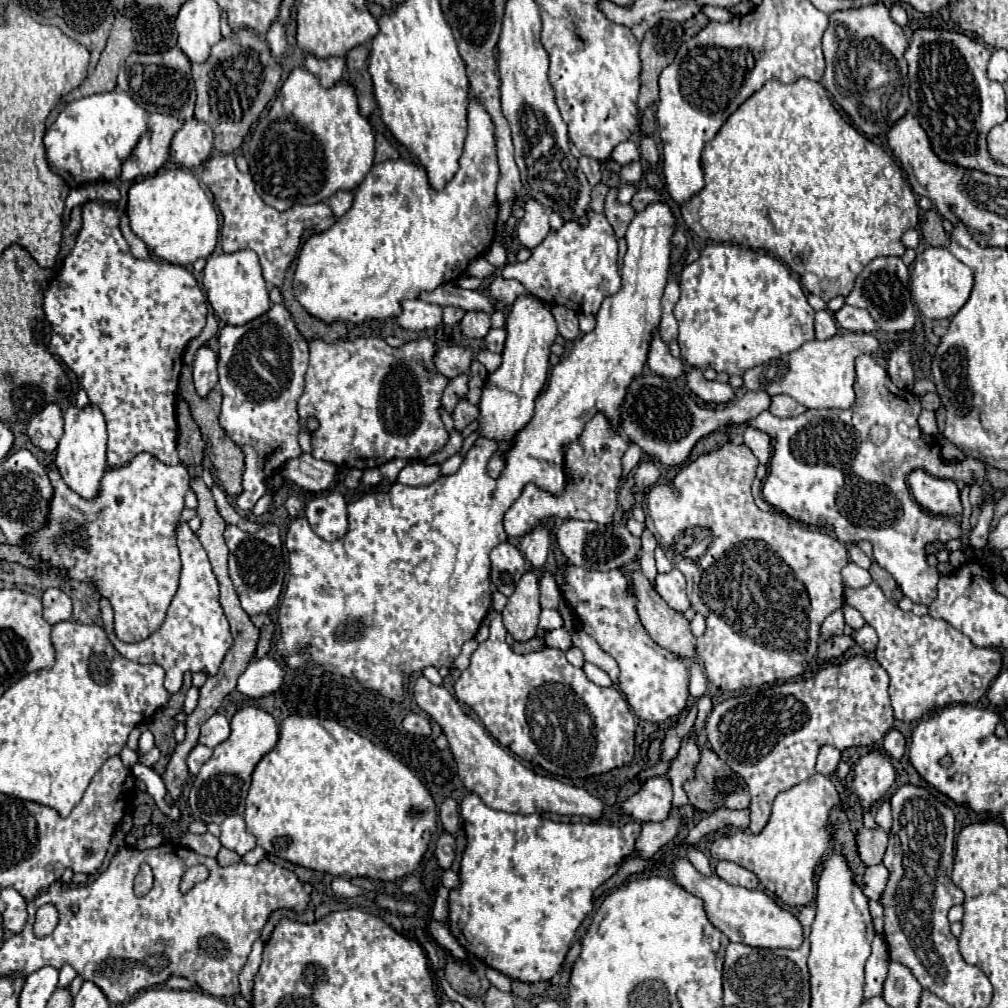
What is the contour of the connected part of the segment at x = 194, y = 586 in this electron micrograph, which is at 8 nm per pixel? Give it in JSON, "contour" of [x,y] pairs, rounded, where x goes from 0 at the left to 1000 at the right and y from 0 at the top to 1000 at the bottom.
{"contour":[[[179,519],[175,523],[175,535],[179,541],[179,555],[181,555],[177,584],[175,584],[175,590],[167,602],[163,618],[145,636],[135,638],[135,640],[121,638],[113,630],[109,598],[103,592],[99,594],[99,612],[103,616],[103,626],[109,634],[109,638],[115,642],[115,646],[121,652],[125,650],[127,656],[133,656],[139,660],[147,660],[147,658],[159,660],[165,666],[165,684],[169,688],[179,686],[181,670],[185,666],[188,666],[188,668],[198,666],[206,672],[214,670],[218,664],[218,658],[222,654],[222,648],[226,648],[226,644],[230,640],[226,614],[222,612],[222,606],[218,604],[218,596],[216,596],[216,576],[210,568],[210,563],[206,559],[206,551],[202,547],[202,543],[198,541],[196,533],[188,527],[187,519]]]}

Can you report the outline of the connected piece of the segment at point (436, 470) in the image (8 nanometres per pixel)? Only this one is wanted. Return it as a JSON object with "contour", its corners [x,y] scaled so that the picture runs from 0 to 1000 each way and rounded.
{"contour":[[[409,457],[405,459],[393,477],[401,479],[401,481],[427,481],[437,473],[437,461],[435,459],[421,459],[421,457]]]}

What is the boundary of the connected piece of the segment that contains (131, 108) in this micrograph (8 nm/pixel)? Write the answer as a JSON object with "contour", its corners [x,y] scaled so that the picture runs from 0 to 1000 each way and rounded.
{"contour":[[[123,90],[97,92],[67,102],[44,134],[48,164],[69,186],[93,180],[115,180],[123,158],[129,156],[145,128],[147,112]]]}

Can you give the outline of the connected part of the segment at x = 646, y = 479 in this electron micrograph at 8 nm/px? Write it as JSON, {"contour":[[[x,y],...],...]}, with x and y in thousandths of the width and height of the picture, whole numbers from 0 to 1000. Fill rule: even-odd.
{"contour":[[[647,455],[635,457],[635,461],[629,467],[629,477],[633,483],[647,483],[655,473],[655,463]]]}

